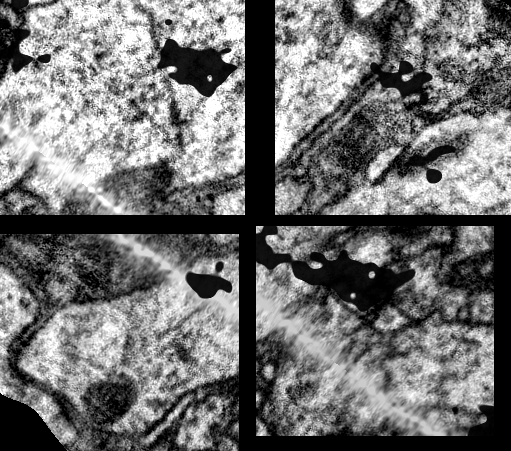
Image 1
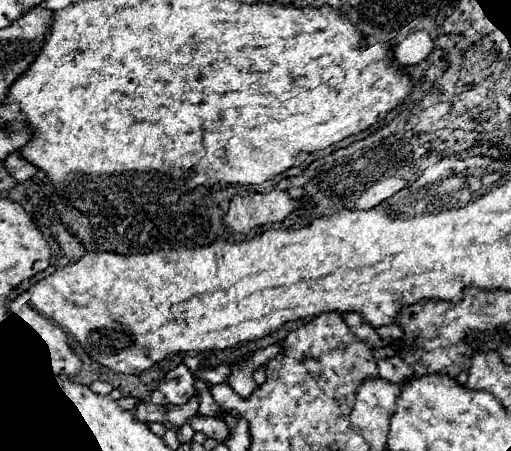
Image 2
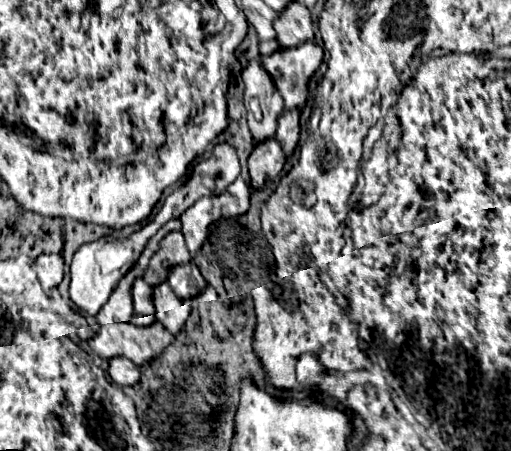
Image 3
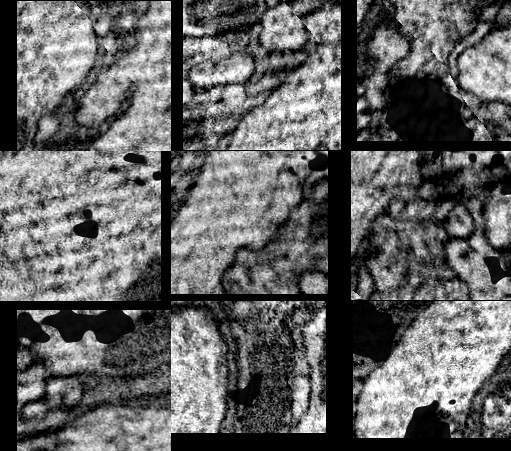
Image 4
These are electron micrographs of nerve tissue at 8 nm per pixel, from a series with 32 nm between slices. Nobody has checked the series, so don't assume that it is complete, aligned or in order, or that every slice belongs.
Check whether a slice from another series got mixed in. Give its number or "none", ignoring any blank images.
3

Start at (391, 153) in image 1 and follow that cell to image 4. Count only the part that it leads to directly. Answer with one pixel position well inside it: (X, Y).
(302, 386)

